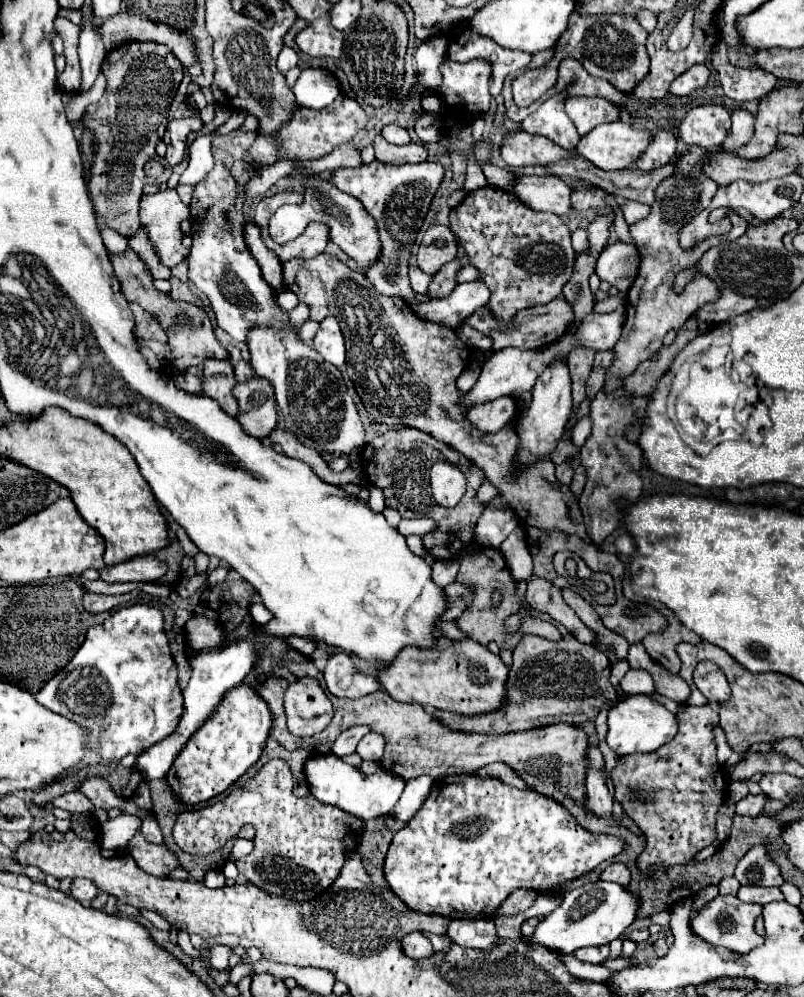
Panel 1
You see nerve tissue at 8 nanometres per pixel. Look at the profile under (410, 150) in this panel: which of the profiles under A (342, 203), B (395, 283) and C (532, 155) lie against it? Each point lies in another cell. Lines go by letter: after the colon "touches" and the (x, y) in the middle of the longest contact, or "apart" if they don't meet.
A: apart
B: touches (400, 164)
C: apart

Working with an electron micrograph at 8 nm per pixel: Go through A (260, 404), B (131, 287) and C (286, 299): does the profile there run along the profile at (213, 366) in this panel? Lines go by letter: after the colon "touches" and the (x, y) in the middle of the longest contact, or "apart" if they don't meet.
A: touches (236, 399)
B: touches (215, 358)
C: apart

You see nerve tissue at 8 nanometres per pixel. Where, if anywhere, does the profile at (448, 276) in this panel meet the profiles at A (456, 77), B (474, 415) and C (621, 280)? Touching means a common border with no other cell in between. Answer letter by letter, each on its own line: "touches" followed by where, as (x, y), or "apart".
A: apart
B: apart
C: apart

